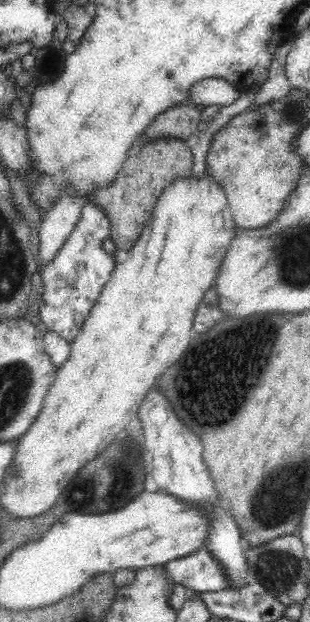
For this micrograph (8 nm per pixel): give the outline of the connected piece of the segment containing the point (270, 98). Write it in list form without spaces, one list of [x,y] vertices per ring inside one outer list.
[[[291,36],[276,49],[271,60],[271,66],[268,69],[268,79],[266,79],[261,92],[256,96],[255,101],[250,107],[276,103],[292,89],[286,77],[285,69],[288,53],[293,44],[293,37]]]

